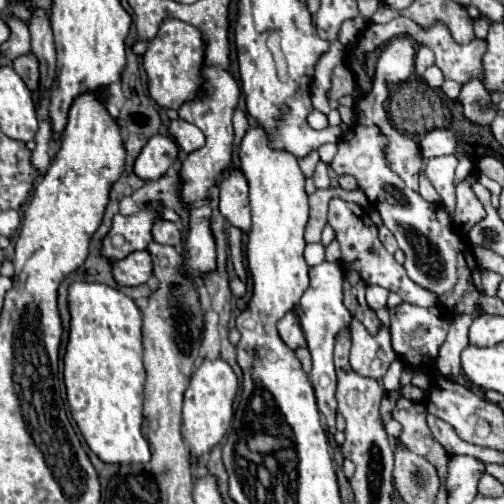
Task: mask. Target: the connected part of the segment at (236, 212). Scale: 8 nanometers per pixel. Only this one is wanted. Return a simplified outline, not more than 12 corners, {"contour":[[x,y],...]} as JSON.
{"contour":[[231,170],[219,184],[219,210],[241,232],[251,232],[247,180]]}

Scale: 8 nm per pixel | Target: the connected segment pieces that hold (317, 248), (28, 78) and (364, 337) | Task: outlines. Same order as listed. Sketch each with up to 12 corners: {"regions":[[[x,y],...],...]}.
{"regions":[[[307,244],[303,256],[309,266],[325,260],[323,244]],[[33,54],[19,56],[13,68],[31,92],[39,88],[39,64]],[[353,318],[351,366],[357,374],[383,378],[397,358],[389,328],[371,334]]]}

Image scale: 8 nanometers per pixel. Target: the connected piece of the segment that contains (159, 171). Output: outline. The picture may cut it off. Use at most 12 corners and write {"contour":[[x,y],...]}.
{"contour":[[157,134],[137,156],[133,172],[159,180],[177,160],[173,138]]}

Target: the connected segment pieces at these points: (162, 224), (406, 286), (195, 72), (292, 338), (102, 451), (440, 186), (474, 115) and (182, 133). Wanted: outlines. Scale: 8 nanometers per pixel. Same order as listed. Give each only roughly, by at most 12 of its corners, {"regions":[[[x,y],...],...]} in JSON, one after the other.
{"regions":[[[155,220],[151,236],[155,242],[179,246],[183,234],[177,224]],[[331,198],[327,224],[345,272],[397,292],[439,306],[389,254],[377,226],[353,202]],[[165,20],[143,56],[151,98],[179,110],[201,88],[205,42]],[[287,312],[277,330],[281,340],[291,348],[307,346],[299,320]],[[73,282],[63,380],[107,464],[145,464],[141,312]],[[455,156],[427,160],[425,176],[447,212],[455,208]],[[479,80],[461,88],[469,122],[489,126],[497,116],[491,94]],[[171,120],[169,134],[187,154],[205,144],[203,132]]]}

